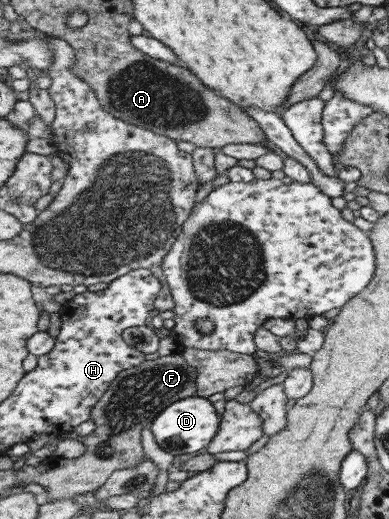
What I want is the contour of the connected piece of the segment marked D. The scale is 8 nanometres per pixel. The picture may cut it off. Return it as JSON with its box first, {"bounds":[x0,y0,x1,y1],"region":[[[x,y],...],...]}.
{"bounds":[150,396,222,455],"region":[[[189,396],[172,403],[162,411],[150,427],[156,443],[165,451],[174,455],[197,453],[211,445],[213,438],[220,430],[222,417],[217,415],[213,402],[201,396]]]}

